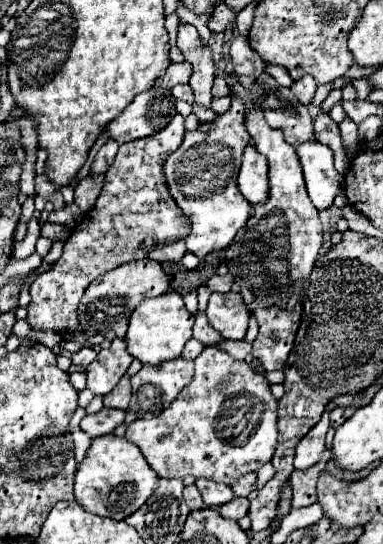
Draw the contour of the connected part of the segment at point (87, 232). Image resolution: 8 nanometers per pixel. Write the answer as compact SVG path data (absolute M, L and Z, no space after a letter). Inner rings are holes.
M175 115L161 133L119 147L95 207L85 213L73 229L71 239L65 241L61 259L31 283L33 299L27 307L27 323L33 329L53 329L59 333L79 331L77 303L93 279L127 261L145 259L149 249L185 239L191 233L189 219L171 199L161 175L163 161L179 149L183 135L183 117Z

